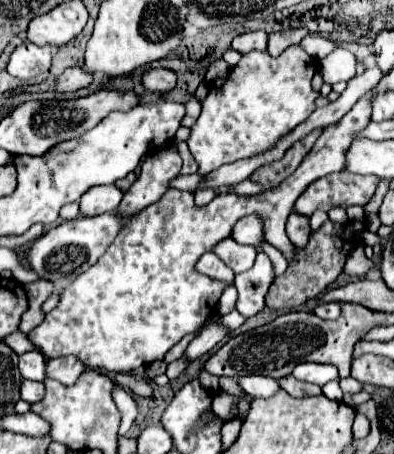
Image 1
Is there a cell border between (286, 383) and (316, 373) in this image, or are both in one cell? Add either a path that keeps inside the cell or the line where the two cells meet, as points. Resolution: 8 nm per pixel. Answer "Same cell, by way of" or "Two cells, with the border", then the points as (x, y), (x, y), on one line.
Two cells, with the border (292, 374), (299, 381), (306, 381), (315, 385), (319, 385), (319, 387), (322, 387)

